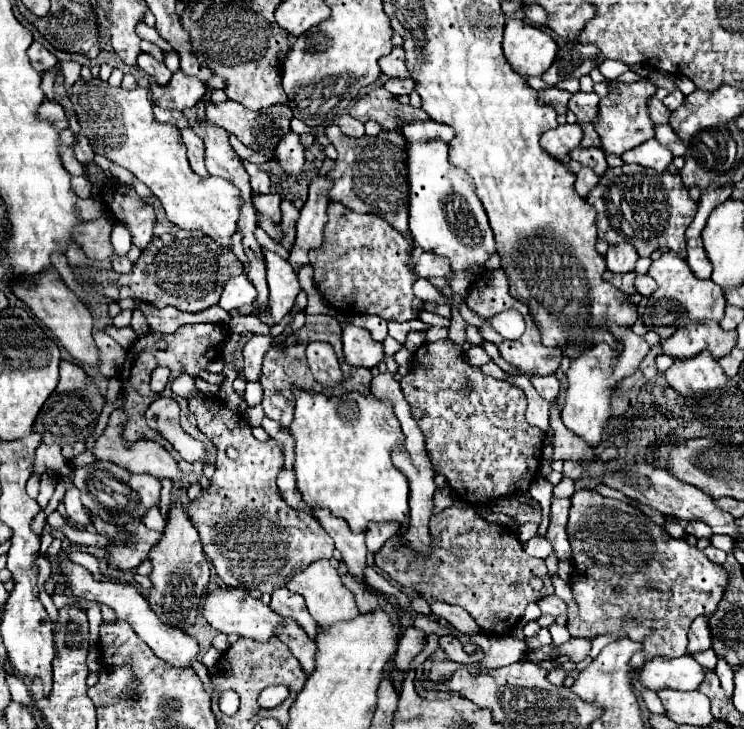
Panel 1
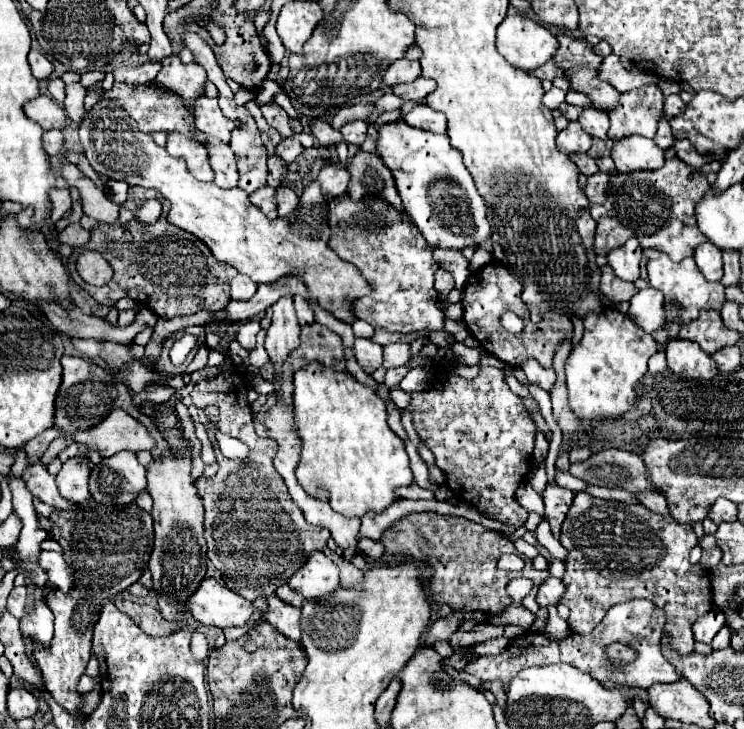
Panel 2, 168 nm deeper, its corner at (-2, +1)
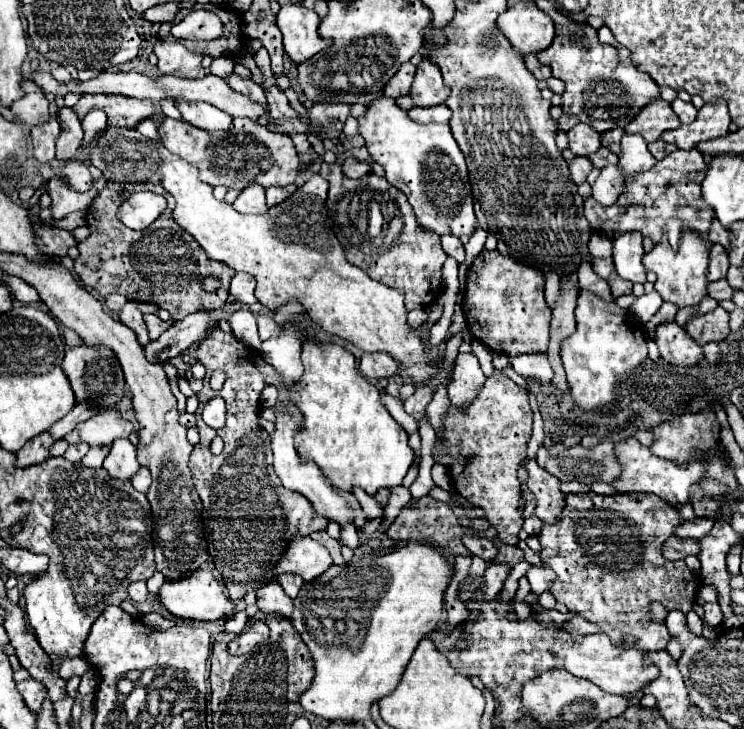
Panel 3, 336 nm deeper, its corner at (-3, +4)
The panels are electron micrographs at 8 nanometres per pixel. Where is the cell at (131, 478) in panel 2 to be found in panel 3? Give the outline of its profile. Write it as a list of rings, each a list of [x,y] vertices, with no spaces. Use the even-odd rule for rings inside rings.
[[[120,438],[110,448],[110,454],[104,460],[104,468],[108,470],[110,478],[118,480],[132,480],[132,476],[140,470],[140,464],[136,460],[136,448],[130,440]]]

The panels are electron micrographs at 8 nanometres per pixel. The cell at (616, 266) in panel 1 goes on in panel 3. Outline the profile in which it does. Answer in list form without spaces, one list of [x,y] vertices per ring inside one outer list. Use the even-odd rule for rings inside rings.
[[[624,234],[614,240],[614,264],[616,272],[630,282],[646,282],[646,270],[642,266],[642,234]]]

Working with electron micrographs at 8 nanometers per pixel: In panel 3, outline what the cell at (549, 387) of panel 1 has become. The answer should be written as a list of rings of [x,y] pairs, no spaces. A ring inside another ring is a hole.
[[[520,354],[510,358],[510,366],[524,378],[534,378],[542,384],[550,382],[554,376],[554,370],[550,368],[546,354]]]

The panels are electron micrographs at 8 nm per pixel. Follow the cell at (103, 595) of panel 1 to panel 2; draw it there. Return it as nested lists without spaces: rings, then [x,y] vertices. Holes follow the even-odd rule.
[[[43,551],[41,557],[41,567],[45,567],[45,573],[49,577],[49,583],[57,589],[61,589],[63,593],[69,593],[73,589],[73,573],[67,565],[67,561],[63,559],[61,553],[55,553],[55,551]]]

